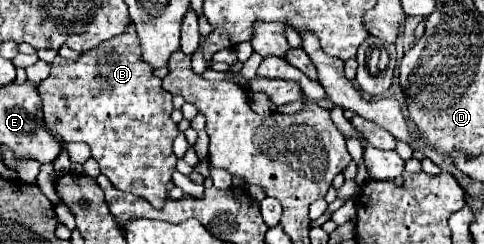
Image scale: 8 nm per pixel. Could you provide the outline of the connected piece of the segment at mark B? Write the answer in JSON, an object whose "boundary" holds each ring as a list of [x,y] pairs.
{"boundary":[[[130,22],[126,32],[110,42],[88,50],[72,62],[56,56],[52,72],[40,82],[42,110],[46,126],[60,134],[64,142],[86,142],[102,174],[122,192],[146,198],[154,208],[162,208],[168,196],[166,184],[176,168],[172,142],[178,128],[172,122],[172,94],[162,88],[162,80],[138,58],[138,36]]]}

